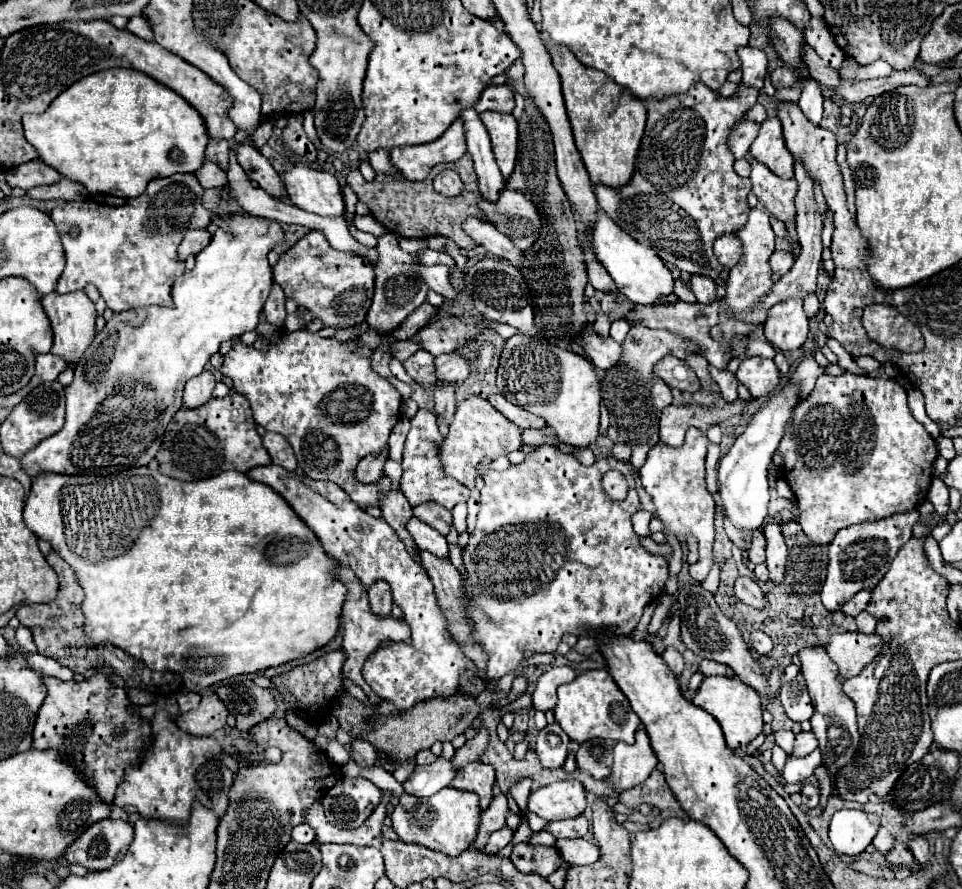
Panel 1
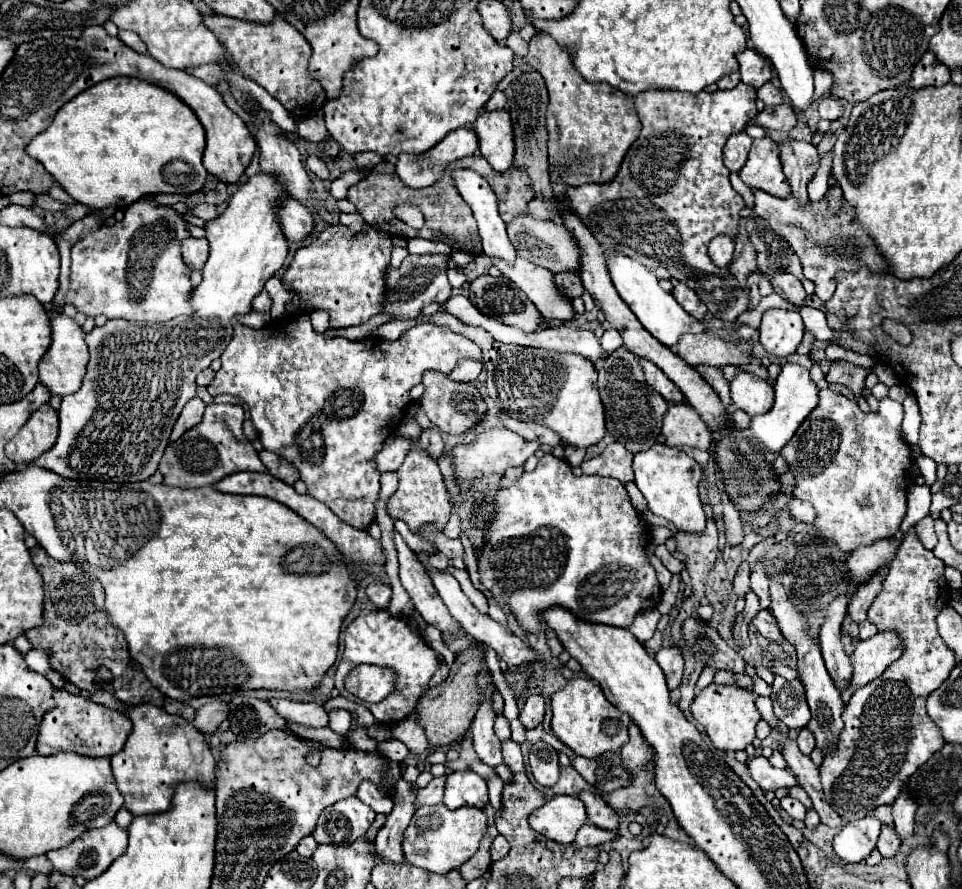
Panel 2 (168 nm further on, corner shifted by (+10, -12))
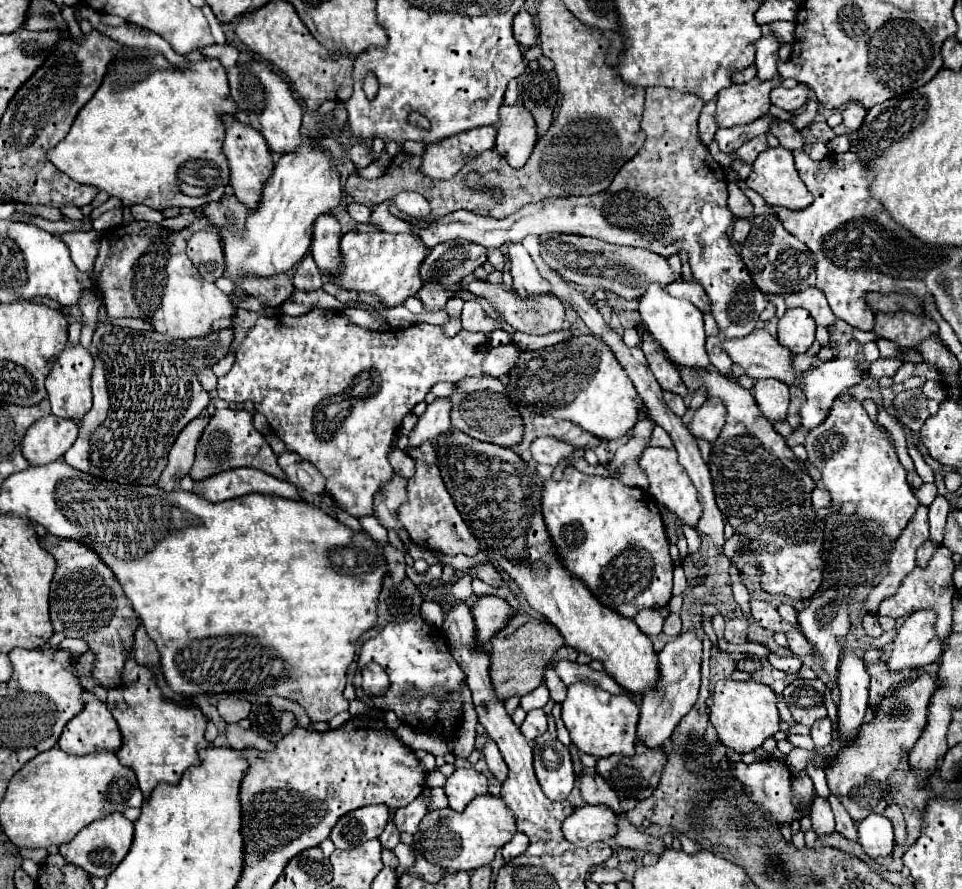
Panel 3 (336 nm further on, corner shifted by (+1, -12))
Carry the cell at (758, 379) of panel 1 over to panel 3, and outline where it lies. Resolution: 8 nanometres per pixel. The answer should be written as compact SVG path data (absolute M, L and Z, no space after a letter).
M757 380L751 390L761 414L771 420L785 420L789 406L789 388L781 380Z

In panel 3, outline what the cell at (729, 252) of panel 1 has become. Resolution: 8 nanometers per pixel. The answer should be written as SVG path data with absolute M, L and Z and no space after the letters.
M743 218L735 220L731 232L731 242L743 244L745 238L747 238L747 234L749 234L749 230L751 230L751 220L743 220Z

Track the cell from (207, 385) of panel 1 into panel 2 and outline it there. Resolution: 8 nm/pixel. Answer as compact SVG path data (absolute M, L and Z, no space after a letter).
M192 398L192 400L184 406L178 422L174 424L174 430L172 430L170 440L176 442L186 430L190 430L190 428L194 428L196 424L200 424L200 420L202 420L202 416L204 416L204 408L206 408L206 406L204 406L204 402L202 402L200 398Z

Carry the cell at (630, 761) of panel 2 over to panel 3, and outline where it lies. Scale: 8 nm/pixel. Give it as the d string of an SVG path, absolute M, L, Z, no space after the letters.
M687 632L687 634L681 634L681 636L673 638L671 642L667 642L665 648L659 652L659 668L661 668L661 680L655 686L655 690L651 690L643 696L641 718L639 718L639 726L637 726L639 740L651 750L663 748L667 744L667 740L671 738L679 720L691 710L691 706L697 700L699 678L701 678L701 674L699 674L701 640L697 638L697 634Z

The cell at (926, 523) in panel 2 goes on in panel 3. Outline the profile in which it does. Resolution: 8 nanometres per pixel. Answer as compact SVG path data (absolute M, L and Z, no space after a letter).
M927 540L925 544L921 544L921 546L917 548L917 566L925 566L925 562L929 562L931 556L933 556L937 550L939 550L939 544L935 544L935 542L931 542L931 540Z

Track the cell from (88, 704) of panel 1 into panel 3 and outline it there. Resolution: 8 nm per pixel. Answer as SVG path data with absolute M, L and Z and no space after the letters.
M83 692L81 698L83 710L65 724L57 746L67 754L119 752L123 738L105 702L91 692Z

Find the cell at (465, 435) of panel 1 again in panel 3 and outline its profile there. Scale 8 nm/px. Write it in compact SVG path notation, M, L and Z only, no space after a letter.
M535 438L529 446L531 450L531 456L535 462L539 464L551 464L551 466L557 466L559 460L567 458L573 448L569 448L569 444L557 440L557 438Z

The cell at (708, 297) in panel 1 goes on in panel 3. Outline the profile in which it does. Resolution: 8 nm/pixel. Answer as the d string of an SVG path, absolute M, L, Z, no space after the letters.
M671 282L665 286L665 290L675 298L685 298L685 300L693 302L703 314L711 312L709 296L703 292L701 284L697 284L697 282Z

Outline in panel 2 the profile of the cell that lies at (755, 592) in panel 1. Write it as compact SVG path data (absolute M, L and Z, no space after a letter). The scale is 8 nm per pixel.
M760 610L760 612L754 616L752 624L758 628L758 632L760 632L764 638L768 638L768 640L772 640L772 642L776 642L776 644L782 644L782 642L784 642L784 636L782 636L782 632L780 632L780 628L778 628L778 624L776 624L776 618L774 618L768 610Z

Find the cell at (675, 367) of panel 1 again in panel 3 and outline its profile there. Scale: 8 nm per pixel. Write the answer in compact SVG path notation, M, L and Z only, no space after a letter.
M645 332L645 336L643 336L641 350L645 352L649 368L655 374L659 386L667 392L673 392L673 394L679 394L681 398L685 398L689 394L689 390L685 388L685 384L683 384L679 372L673 368L673 364L665 360L663 352L659 350L659 344L653 340L653 336L649 336L649 332Z

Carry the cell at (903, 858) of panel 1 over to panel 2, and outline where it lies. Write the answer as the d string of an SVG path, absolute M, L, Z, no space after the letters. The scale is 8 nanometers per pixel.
M888 824L882 826L882 834L880 834L880 840L878 840L878 850L884 858L892 858L896 852L898 852L898 846L900 846L900 836L896 836L896 830Z

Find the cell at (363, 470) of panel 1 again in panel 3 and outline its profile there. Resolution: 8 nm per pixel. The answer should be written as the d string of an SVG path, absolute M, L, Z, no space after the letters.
M437 398L433 404L429 404L427 410L425 410L425 414L419 416L417 426L409 434L407 450L419 448L423 442L437 440L441 434L449 432L449 428L451 428L451 424L449 424L449 412L451 412L449 398Z

